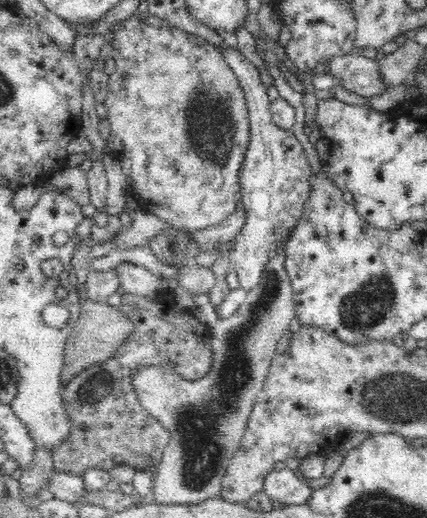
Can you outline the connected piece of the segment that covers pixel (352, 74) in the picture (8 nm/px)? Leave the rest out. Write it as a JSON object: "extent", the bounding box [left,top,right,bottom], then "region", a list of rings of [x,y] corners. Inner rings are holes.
{"extent":[327,51,386,98],"region":[[[356,51],[341,56],[332,56],[327,61],[329,74],[340,79],[347,90],[364,98],[371,98],[386,92],[377,60],[362,56]]]}

